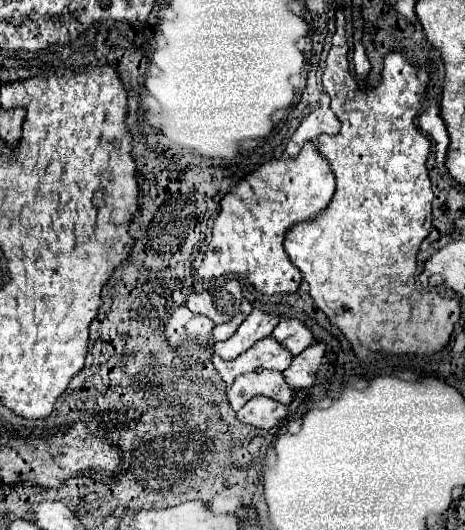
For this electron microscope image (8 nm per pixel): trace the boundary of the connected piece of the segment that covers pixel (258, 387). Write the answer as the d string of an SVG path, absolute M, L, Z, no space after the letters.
M262 369L254 373L244 373L234 379L230 391L228 391L228 401L234 411L238 411L246 401L250 401L254 395L266 395L272 397L280 403L290 403L294 389L286 383L284 375L274 369Z

